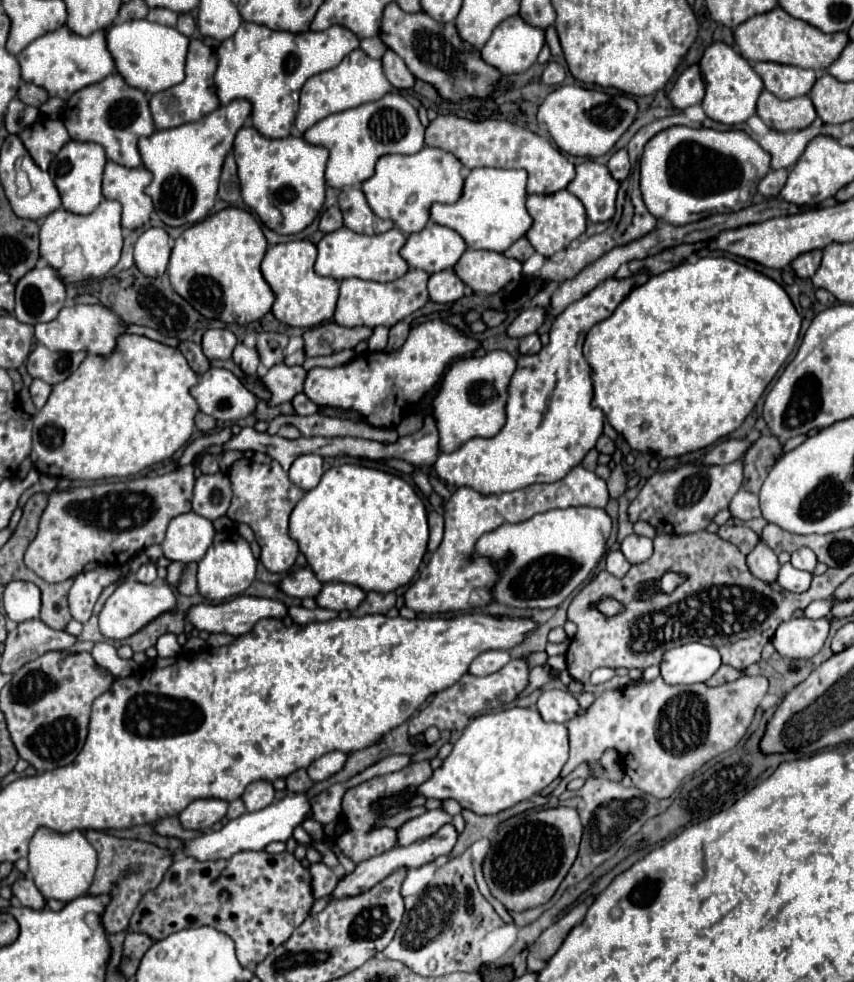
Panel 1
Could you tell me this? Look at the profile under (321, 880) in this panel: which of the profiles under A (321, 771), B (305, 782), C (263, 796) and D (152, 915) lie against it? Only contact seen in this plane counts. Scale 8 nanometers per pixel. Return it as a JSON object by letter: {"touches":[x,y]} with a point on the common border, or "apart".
{"A":"apart","B":"apart","C":"apart","D":{"touches":[311,883]}}

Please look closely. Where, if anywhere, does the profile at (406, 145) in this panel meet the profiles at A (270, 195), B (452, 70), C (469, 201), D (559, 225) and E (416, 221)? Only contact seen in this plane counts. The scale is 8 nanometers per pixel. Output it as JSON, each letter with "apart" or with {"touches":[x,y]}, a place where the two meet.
{"A":{"touches":[327,159]},"B":"apart","C":"apart","D":"apart","E":{"touches":[385,155]}}

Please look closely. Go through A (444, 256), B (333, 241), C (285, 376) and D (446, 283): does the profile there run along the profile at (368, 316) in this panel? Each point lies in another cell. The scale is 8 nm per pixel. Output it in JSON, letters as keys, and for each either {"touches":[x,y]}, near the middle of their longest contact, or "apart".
{"A":{"touches":[420,269]},"B":{"touches":[374,280]},"C":"apart","D":{"touches":[427,288]}}

